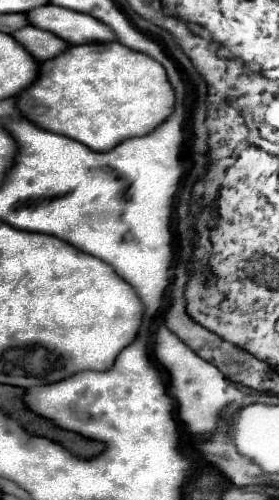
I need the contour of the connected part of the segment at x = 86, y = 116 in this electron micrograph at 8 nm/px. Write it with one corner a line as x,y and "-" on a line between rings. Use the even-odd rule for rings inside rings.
117,41
73,45
39,69
39,83
17,95
19,113
37,127
75,139
93,151
109,151
125,139
151,133
175,105
163,65

